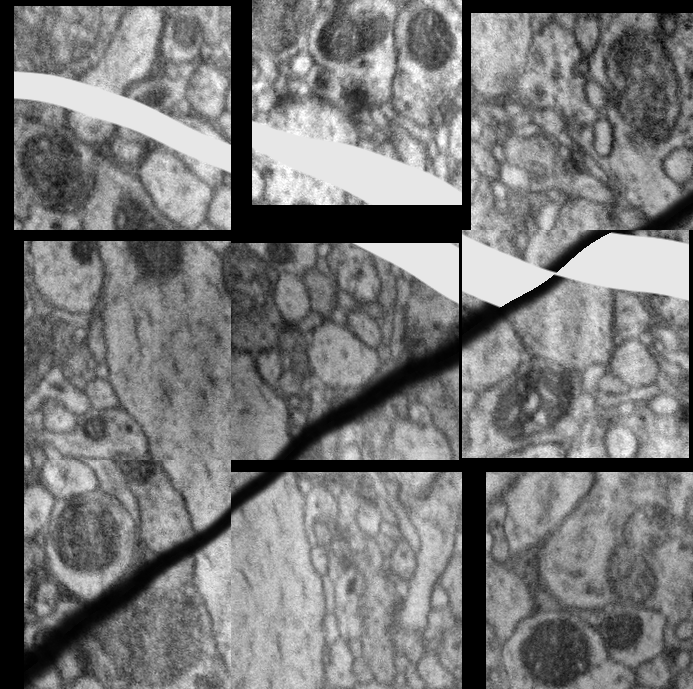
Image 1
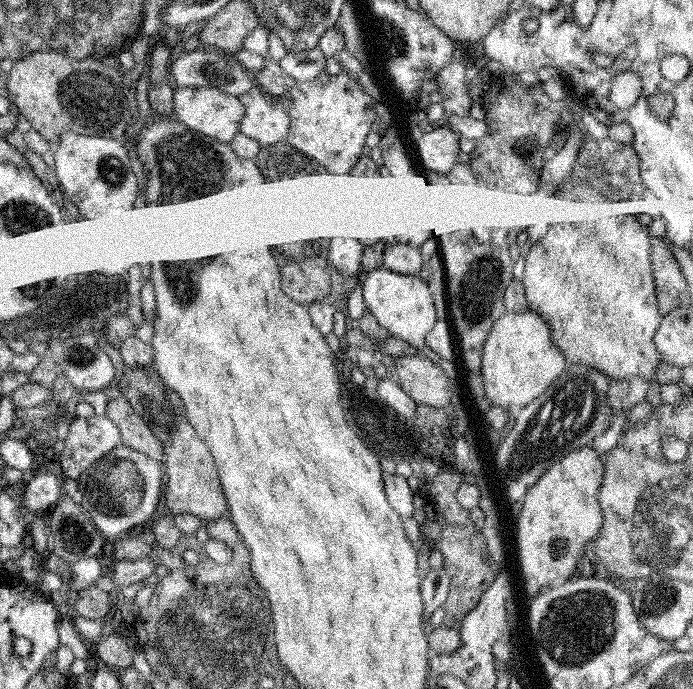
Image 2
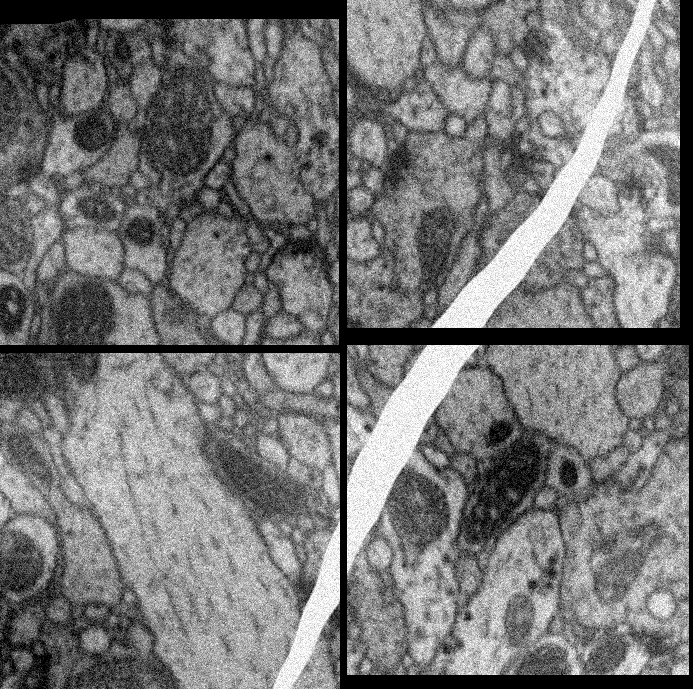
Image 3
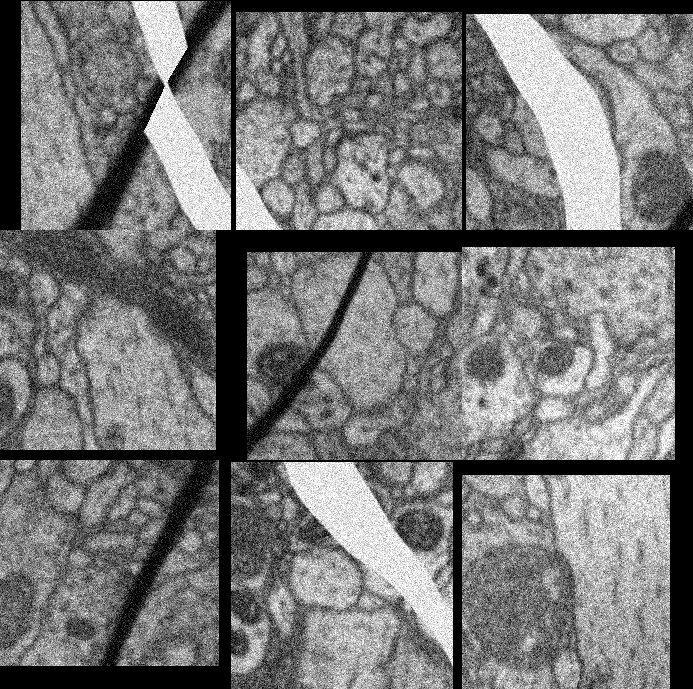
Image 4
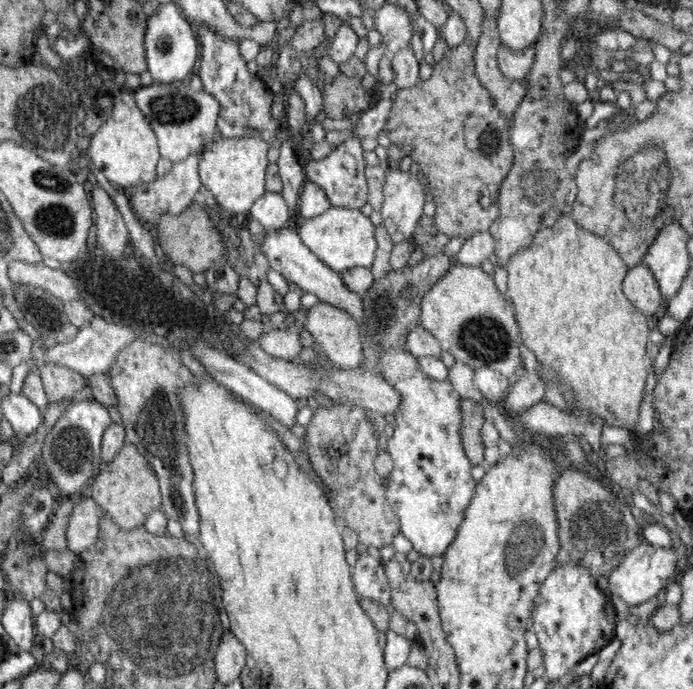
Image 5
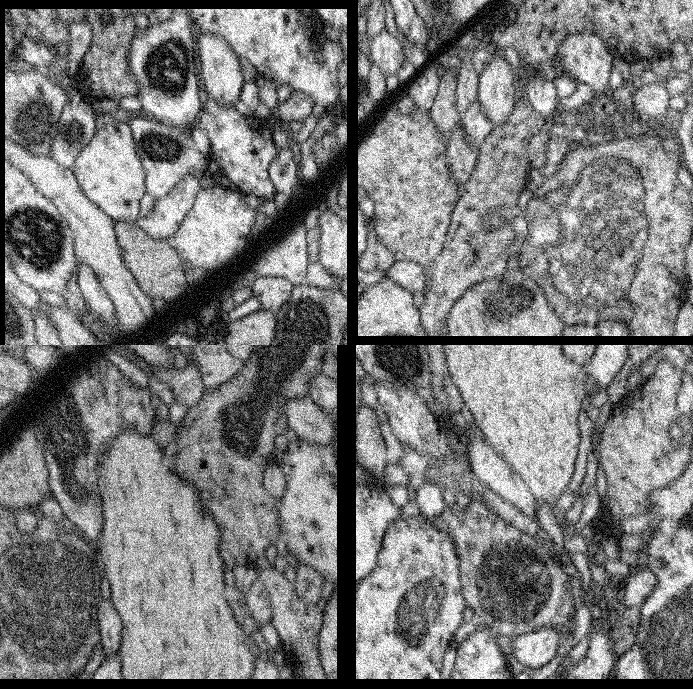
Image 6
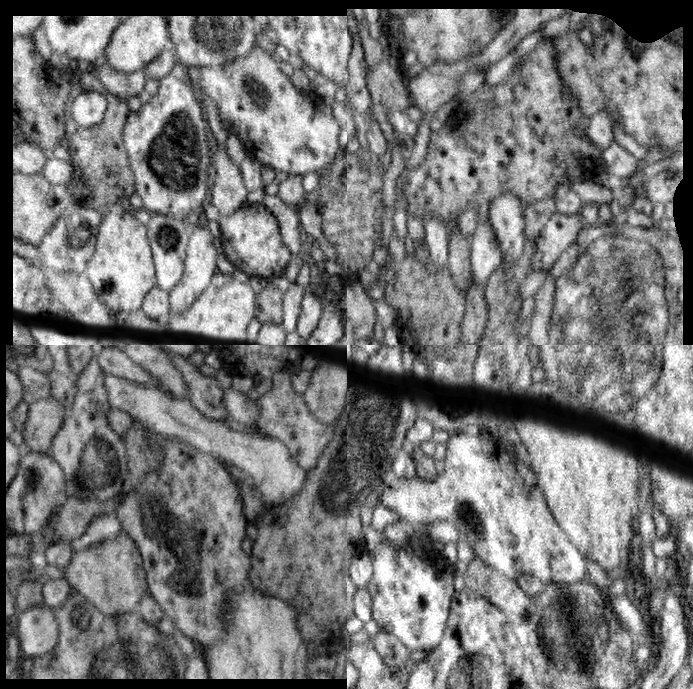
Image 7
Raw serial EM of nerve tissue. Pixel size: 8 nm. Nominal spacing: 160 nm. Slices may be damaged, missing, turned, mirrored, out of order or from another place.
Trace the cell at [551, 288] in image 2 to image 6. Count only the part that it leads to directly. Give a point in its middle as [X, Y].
[506, 357]

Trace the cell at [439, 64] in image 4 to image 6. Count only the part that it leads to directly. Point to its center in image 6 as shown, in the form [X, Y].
[387, 52]

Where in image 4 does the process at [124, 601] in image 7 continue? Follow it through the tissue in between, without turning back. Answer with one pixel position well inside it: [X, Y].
[54, 438]

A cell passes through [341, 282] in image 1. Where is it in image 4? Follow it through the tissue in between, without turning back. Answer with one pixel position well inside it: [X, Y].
[360, 177]

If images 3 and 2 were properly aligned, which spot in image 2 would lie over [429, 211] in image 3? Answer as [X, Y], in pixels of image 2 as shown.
[509, 142]

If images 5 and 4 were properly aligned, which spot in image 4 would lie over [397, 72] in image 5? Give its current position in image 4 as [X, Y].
[429, 85]

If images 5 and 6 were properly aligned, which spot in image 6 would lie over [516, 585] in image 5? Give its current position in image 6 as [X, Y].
[424, 626]

